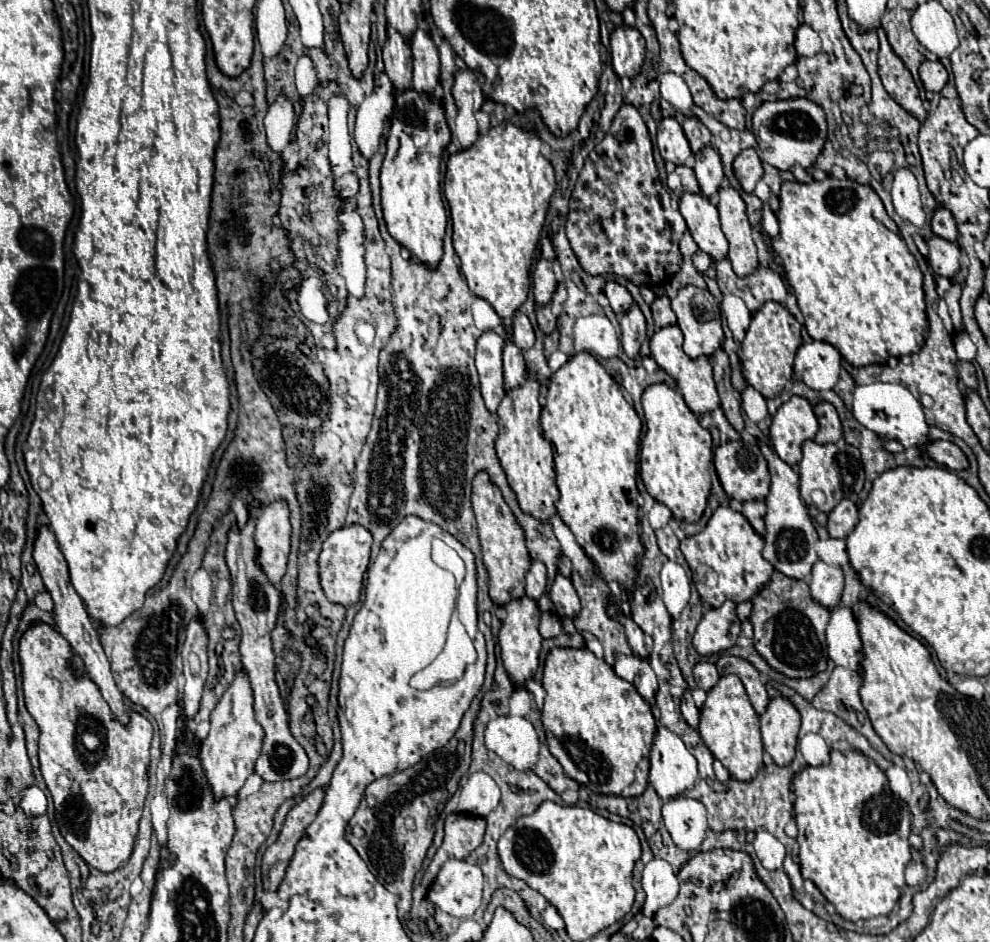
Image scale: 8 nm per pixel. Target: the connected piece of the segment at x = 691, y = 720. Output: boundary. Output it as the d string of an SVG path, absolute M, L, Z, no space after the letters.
M686 689L686 695L682 697L680 709L682 709L682 715L688 721L688 725L690 727L696 727L698 725L698 719L700 719L700 711L698 711L698 707L692 701L692 689Z

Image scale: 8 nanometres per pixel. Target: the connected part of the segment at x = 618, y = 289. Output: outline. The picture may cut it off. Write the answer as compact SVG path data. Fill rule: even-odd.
M614 279L606 283L604 293L606 293L606 297L608 297L608 301L610 301L610 307L614 309L616 315L624 313L624 311L630 307L630 303L632 303L630 291L628 291L624 285L620 285L618 281L614 281Z

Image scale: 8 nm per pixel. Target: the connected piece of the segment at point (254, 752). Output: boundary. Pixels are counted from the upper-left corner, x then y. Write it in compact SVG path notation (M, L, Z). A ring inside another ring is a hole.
M240 671L232 685L222 695L216 709L210 713L210 733L200 745L200 763L204 767L204 775L214 791L214 799L236 797L242 789L246 777L254 771L254 763L262 749L262 727L258 727L252 711L252 689L248 677Z

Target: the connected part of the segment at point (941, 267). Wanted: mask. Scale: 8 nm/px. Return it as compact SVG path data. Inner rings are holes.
M932 235L928 239L928 263L932 265L936 275L944 275L948 279L956 277L960 271L960 247L956 243L950 243L948 239L942 239L938 235Z

